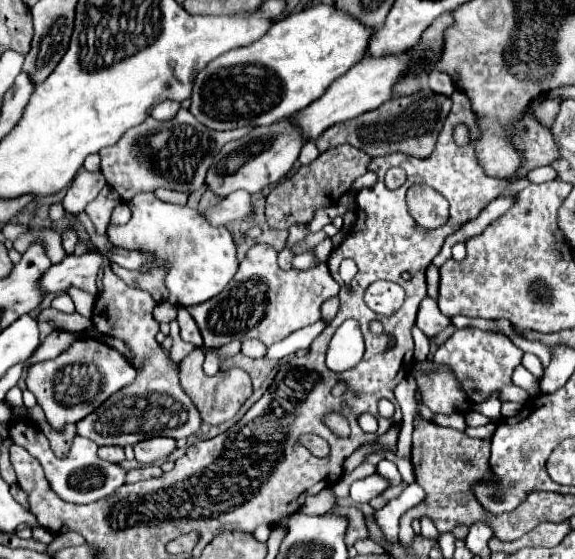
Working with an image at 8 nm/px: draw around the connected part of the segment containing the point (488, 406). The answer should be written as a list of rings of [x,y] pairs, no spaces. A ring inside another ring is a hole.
[[[491,397],[491,399],[493,401],[485,401],[481,405],[475,405],[473,411],[479,411],[479,413],[489,417],[491,421],[499,421],[501,419],[501,403],[495,397]]]

